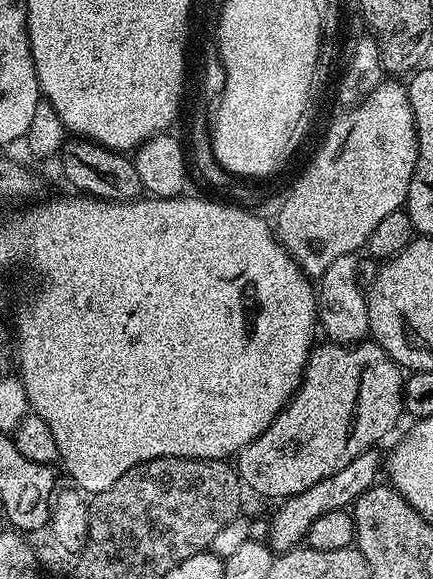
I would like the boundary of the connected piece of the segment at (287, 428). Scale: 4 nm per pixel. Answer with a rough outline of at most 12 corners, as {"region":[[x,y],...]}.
{"region":[[373,341],[315,346],[278,420],[236,456],[285,501],[404,415]]}

